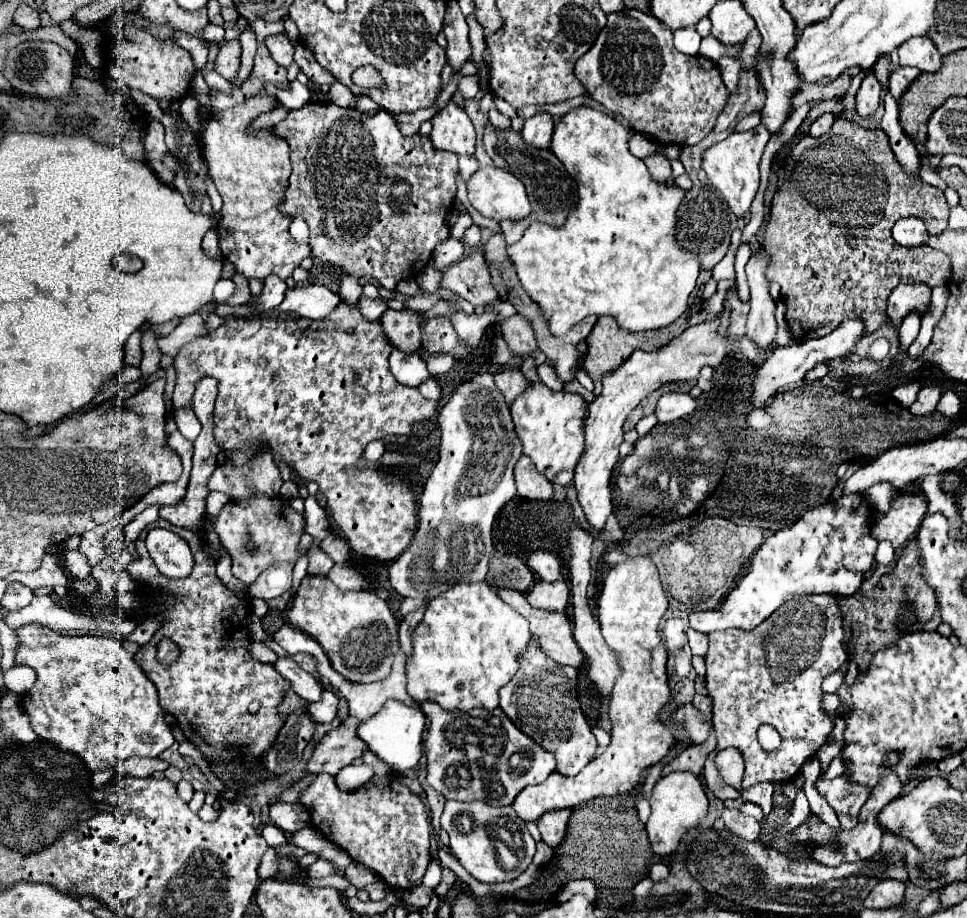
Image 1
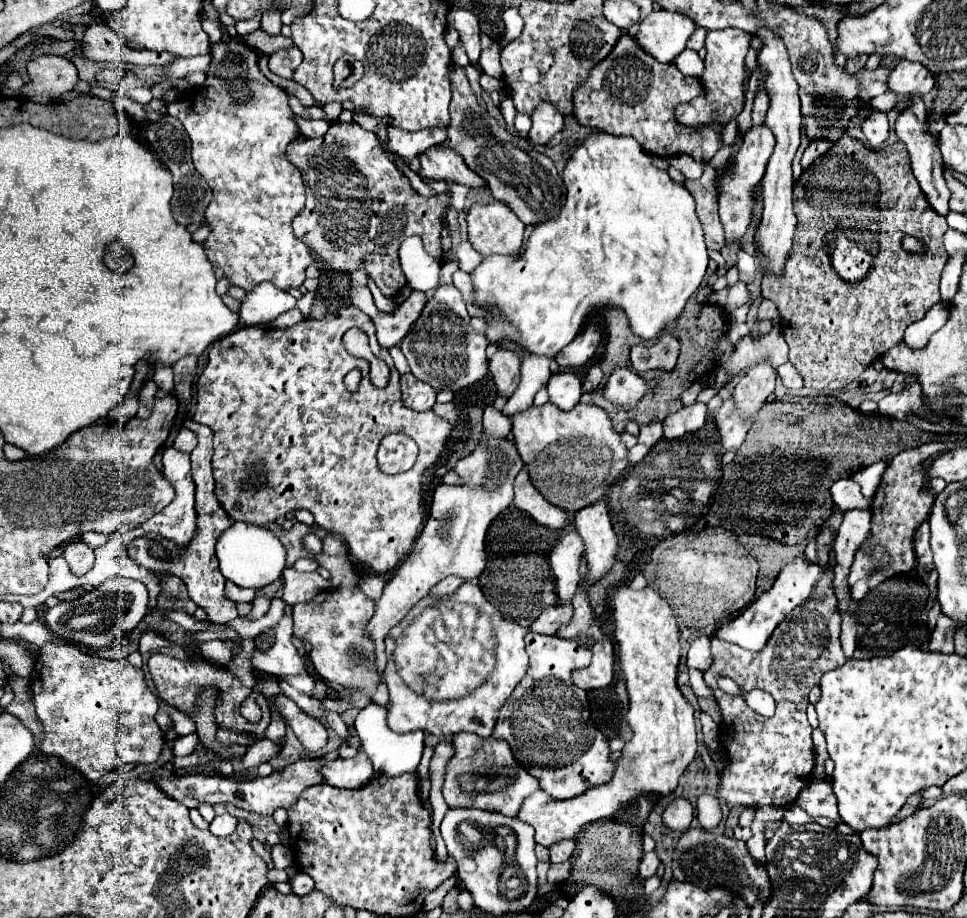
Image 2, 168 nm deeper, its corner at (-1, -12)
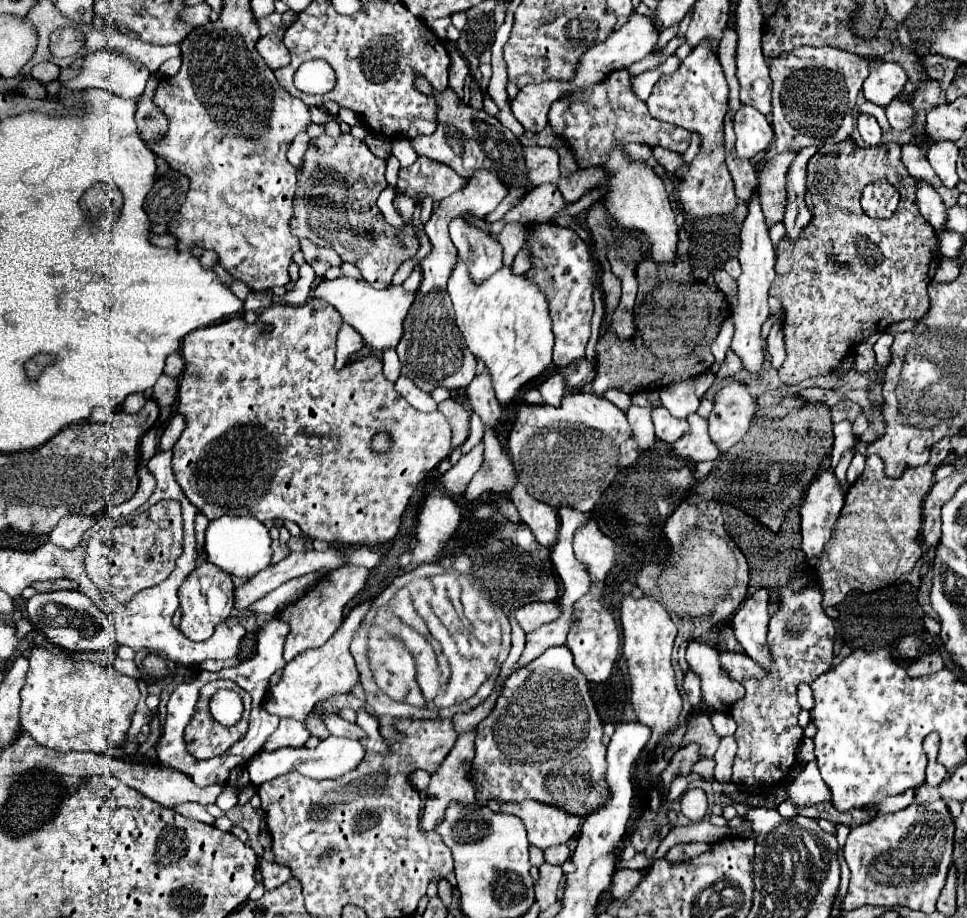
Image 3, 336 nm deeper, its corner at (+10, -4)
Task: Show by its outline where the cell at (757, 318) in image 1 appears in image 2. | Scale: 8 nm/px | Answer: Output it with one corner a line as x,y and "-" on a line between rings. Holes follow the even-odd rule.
767,361
751,367
739,379
733,391
733,401
735,407
741,411
743,419
751,419
761,409
761,405
775,389
775,379
775,369

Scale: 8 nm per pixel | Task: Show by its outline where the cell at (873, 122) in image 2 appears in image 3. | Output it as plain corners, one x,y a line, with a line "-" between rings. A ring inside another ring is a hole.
862,113
858,117
858,131
860,131
860,135
862,135
862,139
864,139
866,145
872,145
874,147
874,145
880,143
882,129
880,129
880,125
878,125
878,121
876,121
874,115

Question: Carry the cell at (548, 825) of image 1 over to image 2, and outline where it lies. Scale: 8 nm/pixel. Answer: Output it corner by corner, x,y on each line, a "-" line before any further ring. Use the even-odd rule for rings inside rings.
561,841
561,843
553,845
553,849
549,849
551,851
551,863
569,861
573,855
573,849
575,849
575,841

